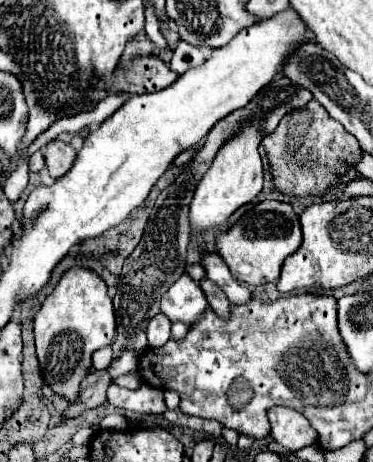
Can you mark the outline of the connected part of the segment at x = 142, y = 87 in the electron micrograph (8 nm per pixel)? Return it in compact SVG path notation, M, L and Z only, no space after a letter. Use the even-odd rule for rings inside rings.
M138 56L136 60L122 60L110 80L102 84L108 92L130 92L148 94L158 92L178 80L178 74L170 70L158 56Z

